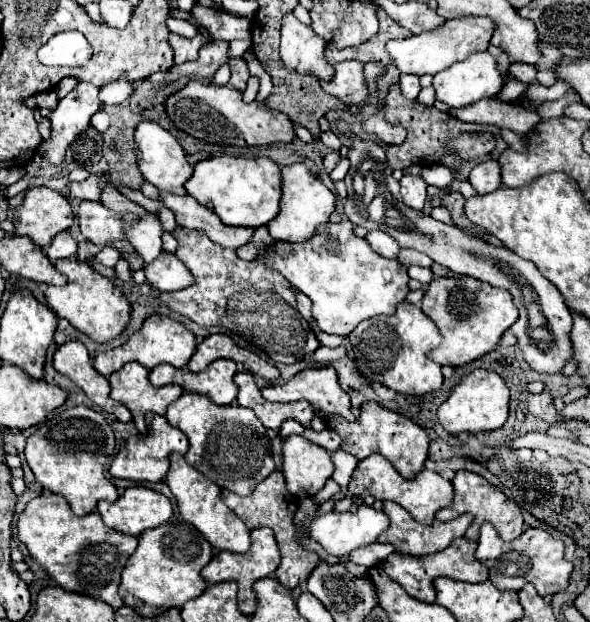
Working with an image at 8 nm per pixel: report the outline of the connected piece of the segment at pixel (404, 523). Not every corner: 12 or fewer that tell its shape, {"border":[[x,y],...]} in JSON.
{"border":[[383,501],[391,525],[379,543],[407,555],[431,555],[465,535],[473,517],[417,523],[401,505]]}

